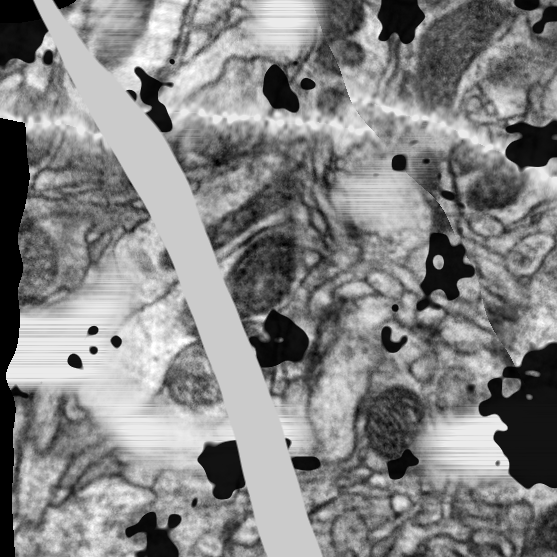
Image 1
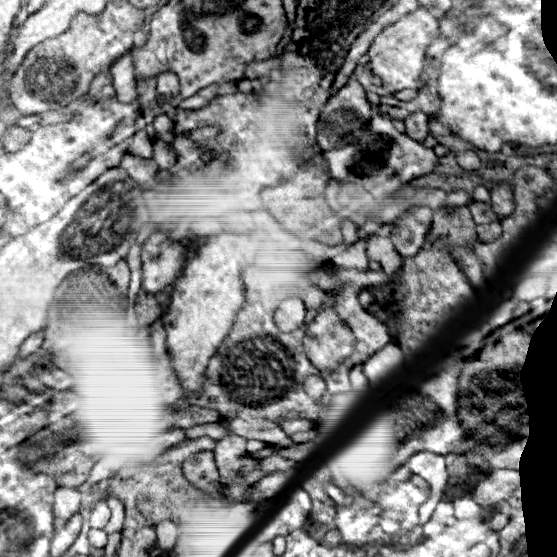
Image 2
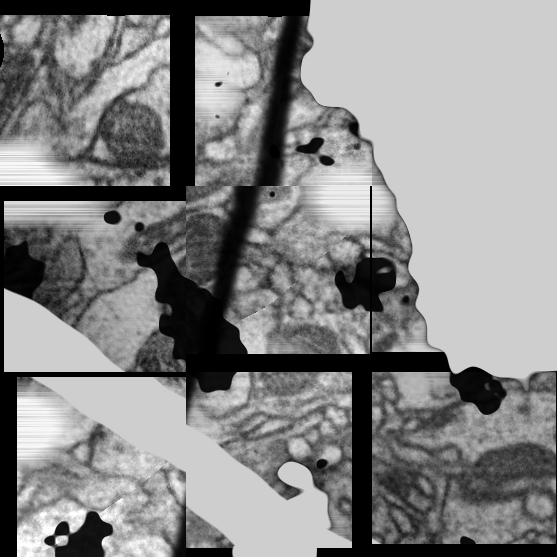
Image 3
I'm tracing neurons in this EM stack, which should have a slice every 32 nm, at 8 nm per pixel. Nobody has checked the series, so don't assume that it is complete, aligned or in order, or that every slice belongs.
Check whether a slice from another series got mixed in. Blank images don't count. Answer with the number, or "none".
none

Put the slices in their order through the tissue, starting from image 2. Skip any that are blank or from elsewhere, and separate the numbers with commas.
2, 1, 3

